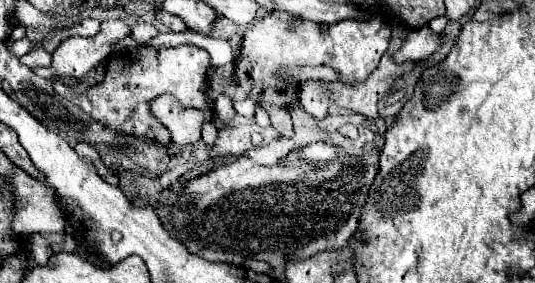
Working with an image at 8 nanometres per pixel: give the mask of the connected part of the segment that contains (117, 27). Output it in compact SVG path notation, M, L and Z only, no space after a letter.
M105 19L95 37L67 37L55 51L51 67L37 67L39 77L75 75L81 77L97 67L111 51L113 45L131 35L125 19Z

